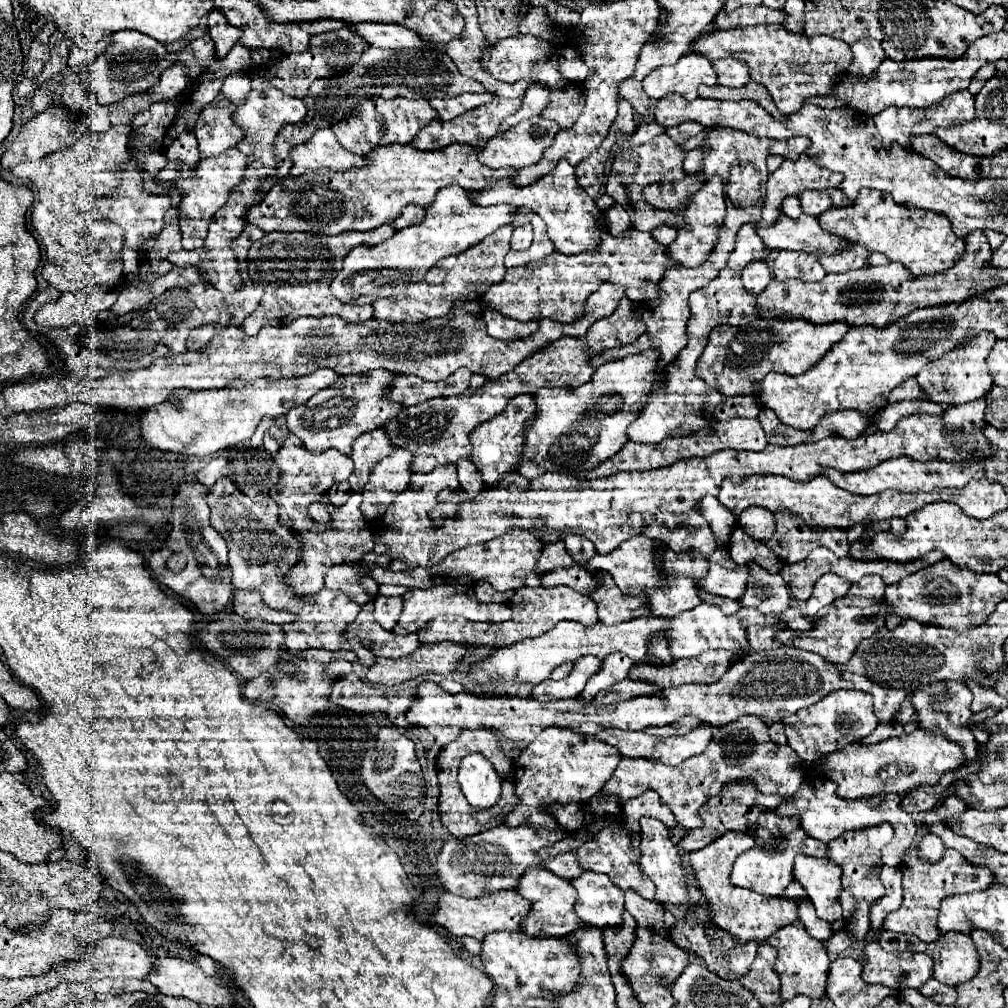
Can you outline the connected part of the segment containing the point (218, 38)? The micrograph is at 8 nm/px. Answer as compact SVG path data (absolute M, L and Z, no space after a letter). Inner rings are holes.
M217 8L209 14L207 26L209 26L209 34L211 34L211 38L215 42L215 48L217 48L217 58L221 60L221 58L227 56L227 52L231 50L231 46L239 42L241 30L235 28L235 26L231 26L227 22L227 18L223 16L223 12L217 10Z

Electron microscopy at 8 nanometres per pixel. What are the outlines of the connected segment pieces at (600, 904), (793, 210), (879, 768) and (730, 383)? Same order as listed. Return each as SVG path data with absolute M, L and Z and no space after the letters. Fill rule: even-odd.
M585 872L573 878L577 890L575 914L595 928L615 928L623 922L623 890L619 890L607 874Z
M797 196L783 200L783 214L789 216L789 218L799 218L801 216L801 204L799 204Z
M917 728L911 734L899 738L889 738L879 744L861 746L847 744L843 750L837 750L821 760L821 770L827 780L839 784L837 794L841 798L863 798L883 792L903 792L917 786L935 786L939 778L965 764L963 748L957 742L951 742L943 734L933 734Z
M755 320L749 326L743 328L733 328L733 326L719 326L709 334L709 342L703 350L703 356L699 356L697 370L695 374L703 378L713 390L719 390L723 396L743 396L743 394L757 394L761 380L769 372L779 372L779 374L789 374L789 376L799 376L807 372L811 366L815 366L827 352L829 348L839 342L847 334L849 326L843 322L833 322L825 326L815 326L811 322L803 320Z

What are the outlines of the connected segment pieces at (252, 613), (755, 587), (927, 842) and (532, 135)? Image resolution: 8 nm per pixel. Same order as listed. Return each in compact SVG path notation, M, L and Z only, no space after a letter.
M235 590L233 594L233 610L243 616L243 618L259 618L267 622L277 622L277 624L287 624L287 622L297 622L297 618L289 612L281 610L271 610L261 594L257 590Z
M751 564L751 578L747 584L747 590L743 598L739 600L741 608L753 606L759 612L765 610L787 610L791 604L789 590L781 578L781 574L769 574L767 570L759 568L757 564Z
M931 832L925 834L921 838L921 842L919 842L919 852L921 852L921 856L925 860L937 860L937 858L941 858L943 850L945 850L943 842L935 834L931 834Z
M543 116L523 120L521 124L517 124L515 128L505 132L503 136L493 136L483 146L483 152L479 154L479 162L485 164L491 170L499 170L499 168L517 168L519 170L519 168L533 166L533 164L537 164L541 160L545 148L551 146L557 132L559 132L559 124L555 120L547 120Z

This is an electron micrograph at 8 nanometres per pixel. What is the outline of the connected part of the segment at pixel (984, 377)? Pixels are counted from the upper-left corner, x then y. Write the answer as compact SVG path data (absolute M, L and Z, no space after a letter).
M981 332L977 338L973 338L971 342L965 342L961 348L949 350L939 360L929 362L917 374L917 384L921 388L923 400L935 402L935 404L965 404L981 398L993 386L991 374L985 364L993 346L995 346L995 336L989 332Z

